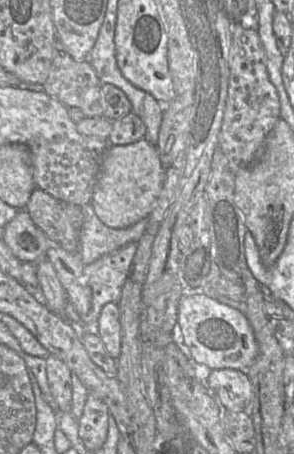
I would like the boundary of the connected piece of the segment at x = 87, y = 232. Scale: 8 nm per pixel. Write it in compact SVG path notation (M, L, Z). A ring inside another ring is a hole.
M91 203L83 205L82 228L80 230L81 258L89 265L101 256L116 251L142 237L148 218L143 218L132 226L122 229L105 225L96 215Z

